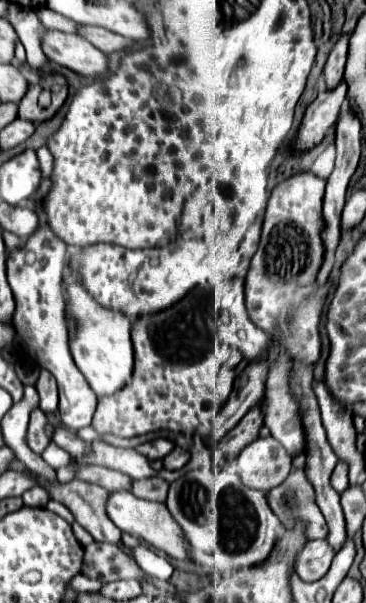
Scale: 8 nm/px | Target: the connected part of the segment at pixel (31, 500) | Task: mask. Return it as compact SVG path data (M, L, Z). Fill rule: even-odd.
M33 487L23 493L23 501L27 507L45 507L49 503L49 491L45 487Z

